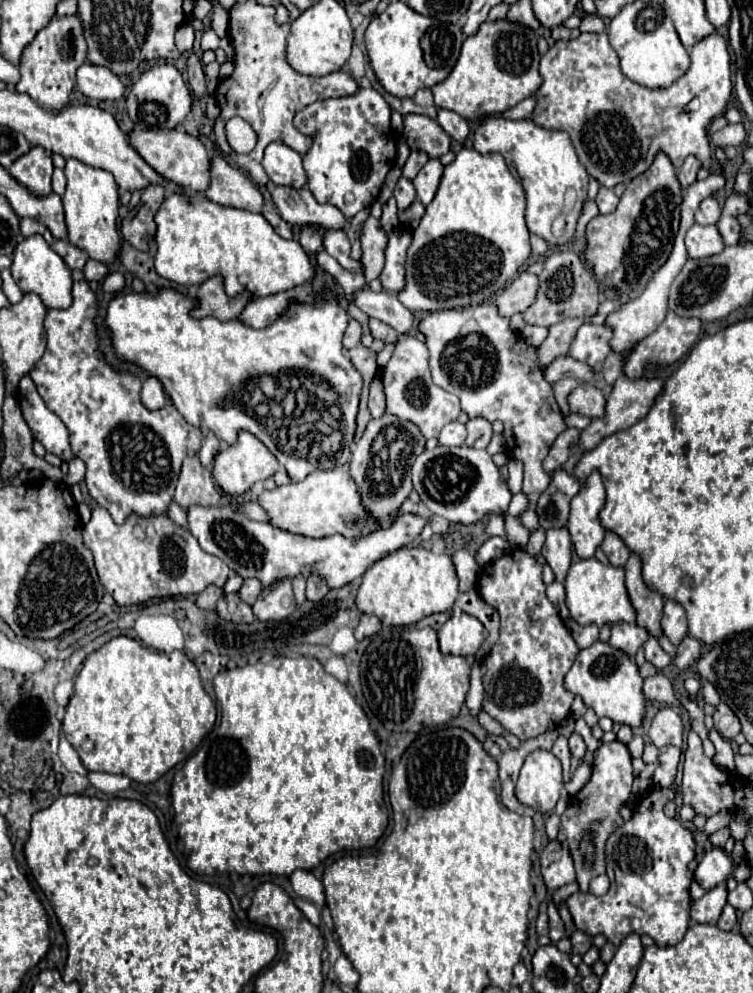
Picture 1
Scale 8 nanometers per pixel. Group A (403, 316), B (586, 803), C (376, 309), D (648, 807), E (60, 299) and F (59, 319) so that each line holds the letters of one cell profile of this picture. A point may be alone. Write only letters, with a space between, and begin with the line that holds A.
A C
B
D
E
F

